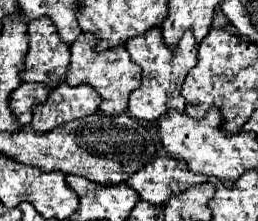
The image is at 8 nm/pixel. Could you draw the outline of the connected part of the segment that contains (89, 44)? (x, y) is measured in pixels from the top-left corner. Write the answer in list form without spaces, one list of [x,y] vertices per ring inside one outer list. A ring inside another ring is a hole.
[[[81,32],[79,38],[71,44],[71,66],[67,72],[67,84],[91,84],[103,98],[99,106],[103,114],[123,114],[127,110],[129,94],[141,86],[141,66],[131,60],[127,48],[123,48],[121,44],[109,50],[97,50],[97,42],[99,38],[95,38],[95,34]]]

